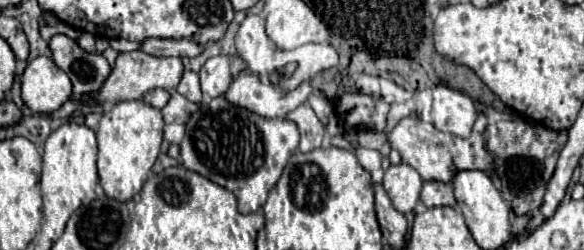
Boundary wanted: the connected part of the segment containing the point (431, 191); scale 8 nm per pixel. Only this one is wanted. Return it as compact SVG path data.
M427 181L423 183L423 191L421 191L421 203L425 207L455 207L455 195L453 195L453 187L447 183L437 183L437 181Z

